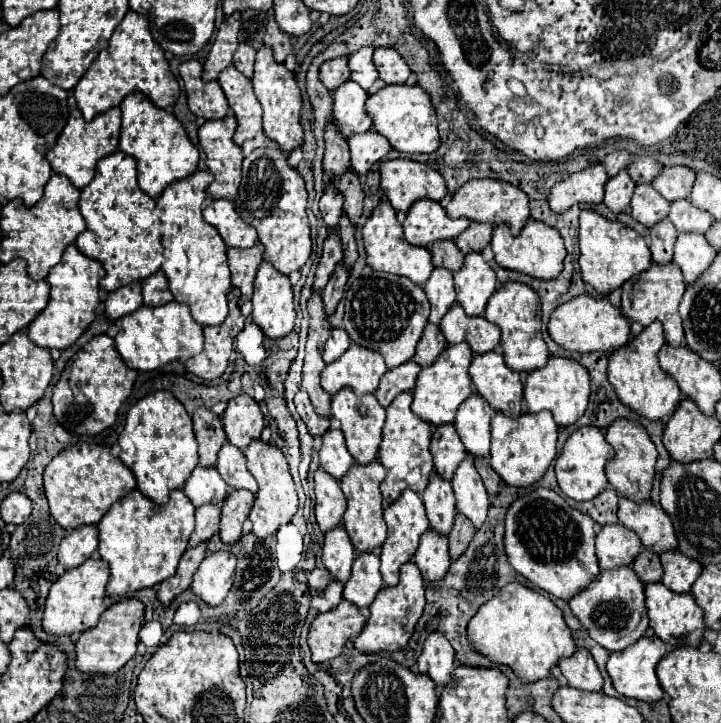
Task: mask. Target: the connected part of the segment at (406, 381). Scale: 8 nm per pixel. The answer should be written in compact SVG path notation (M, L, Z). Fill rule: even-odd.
M412 359L412 361L406 361L406 365L398 365L396 369L386 371L384 377L380 379L380 387L376 391L376 397L378 397L380 405L388 407L398 393L412 391L416 375L420 373L420 369L422 367L416 365L416 361Z

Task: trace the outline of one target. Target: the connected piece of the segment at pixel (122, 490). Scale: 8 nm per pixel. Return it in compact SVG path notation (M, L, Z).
M80 441L68 449L62 449L44 471L44 489L50 513L64 529L96 525L110 509L110 505L134 487L134 473L110 453L110 447L88 441Z

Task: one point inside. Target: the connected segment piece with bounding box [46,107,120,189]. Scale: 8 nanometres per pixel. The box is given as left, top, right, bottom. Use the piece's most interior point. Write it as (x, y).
(82, 144)

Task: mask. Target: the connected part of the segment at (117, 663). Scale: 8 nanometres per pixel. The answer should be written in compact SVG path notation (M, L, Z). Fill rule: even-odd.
M130 597L130 599L120 599L118 603L110 605L98 625L90 629L88 633L82 633L80 639L76 641L76 667L84 673L102 673L110 675L118 671L120 667L126 665L130 657L136 653L138 645L138 631L144 625L144 603Z

